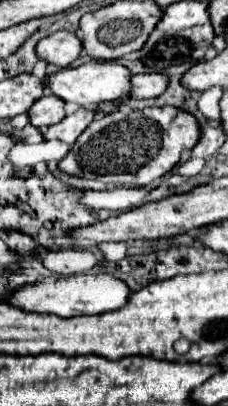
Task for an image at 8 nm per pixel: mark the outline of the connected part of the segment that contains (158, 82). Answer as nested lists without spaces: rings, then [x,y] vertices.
[[[144,72],[132,78],[132,92],[128,98],[156,98],[168,88],[170,78],[160,72]]]

